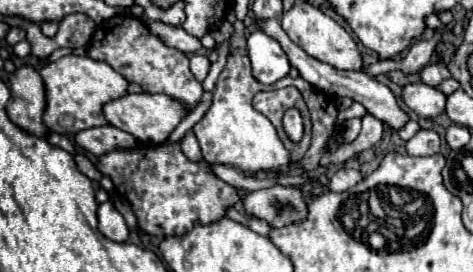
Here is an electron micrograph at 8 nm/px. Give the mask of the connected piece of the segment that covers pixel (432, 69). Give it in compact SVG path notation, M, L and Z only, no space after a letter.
M438 59L436 63L428 63L426 67L420 69L418 73L418 79L424 83L424 85L430 85L430 87L438 87L444 79L450 79L452 73L448 71L448 67L444 65L442 59Z

